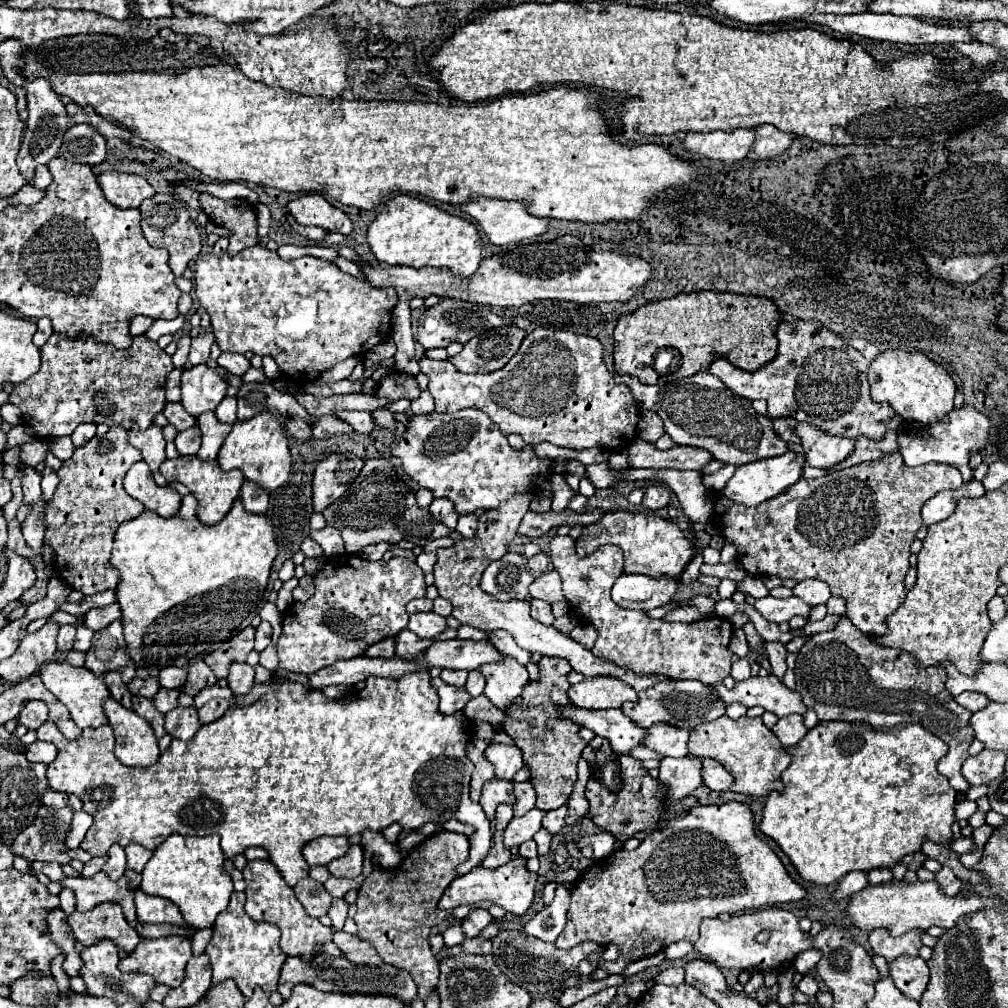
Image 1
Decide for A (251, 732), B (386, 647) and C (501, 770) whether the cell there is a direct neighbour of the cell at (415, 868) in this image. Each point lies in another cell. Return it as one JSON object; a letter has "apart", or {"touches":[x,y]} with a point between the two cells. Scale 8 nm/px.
{"A":{"touches":[466,860]},"B":"apart","C":"apart"}

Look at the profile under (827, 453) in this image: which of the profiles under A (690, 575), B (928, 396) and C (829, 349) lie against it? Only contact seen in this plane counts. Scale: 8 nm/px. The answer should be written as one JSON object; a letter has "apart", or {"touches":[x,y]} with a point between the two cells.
{"A":"apart","B":"apart","C":{"touches":[825,430]}}

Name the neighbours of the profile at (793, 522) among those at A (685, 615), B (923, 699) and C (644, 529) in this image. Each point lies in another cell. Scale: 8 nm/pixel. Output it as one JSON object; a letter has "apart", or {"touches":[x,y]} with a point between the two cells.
{"A":"apart","B":{"touches":[857,626]},"C":"apart"}

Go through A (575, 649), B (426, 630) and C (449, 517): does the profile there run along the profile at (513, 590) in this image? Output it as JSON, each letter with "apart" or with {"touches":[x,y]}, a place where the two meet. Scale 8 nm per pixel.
{"A":{"touches":[489,592]},"B":"apart","C":"apart"}

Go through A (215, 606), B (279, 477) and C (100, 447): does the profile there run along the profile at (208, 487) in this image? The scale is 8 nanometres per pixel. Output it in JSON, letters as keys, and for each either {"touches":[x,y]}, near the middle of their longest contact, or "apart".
{"A":{"touches":[215,522]},"B":{"touches":[230,470]},"C":"apart"}

